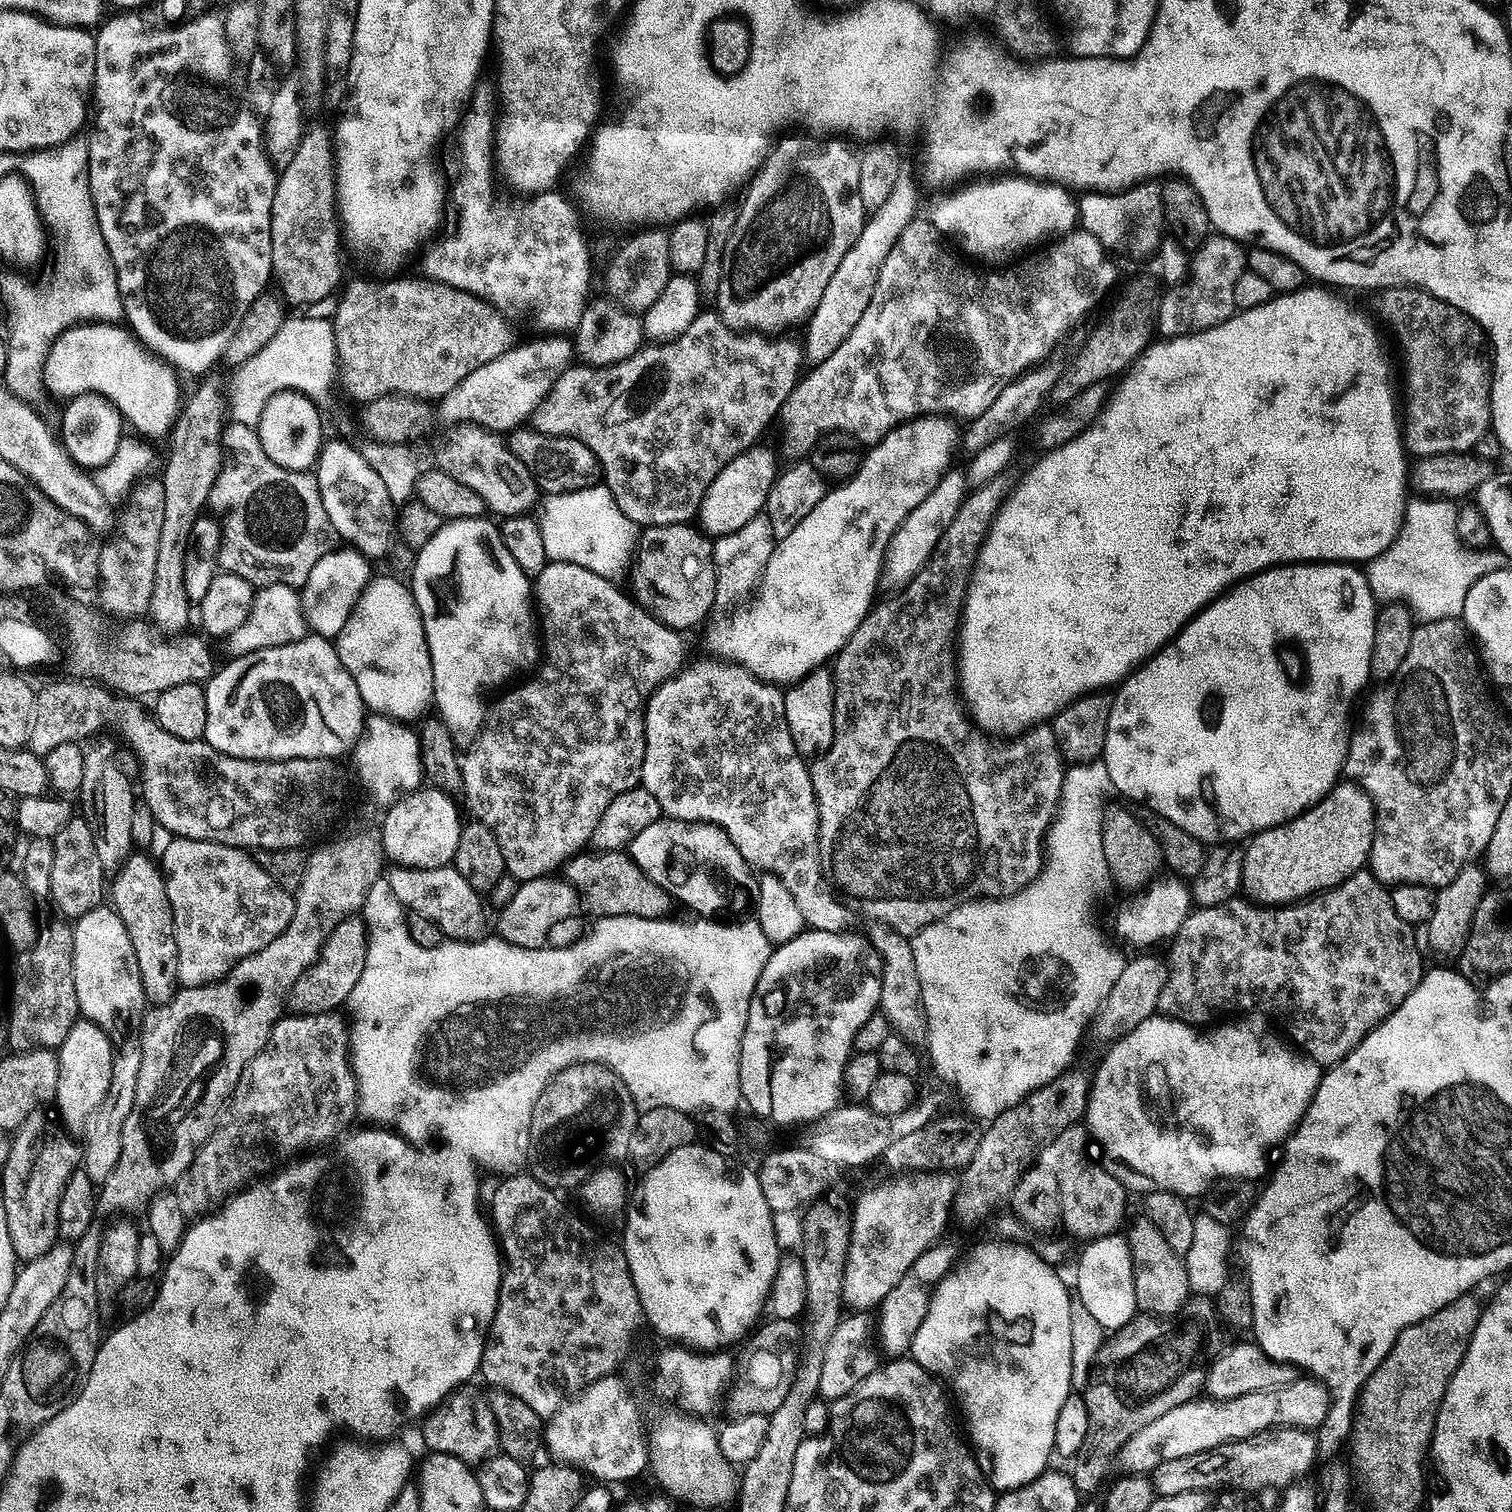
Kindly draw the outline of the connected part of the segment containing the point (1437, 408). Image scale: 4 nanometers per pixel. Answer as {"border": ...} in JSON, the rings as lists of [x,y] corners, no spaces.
{"border":[[[1385,288],[1383,291],[1379,293],[1380,296],[1376,300],[1376,312],[1378,315],[1381,316],[1382,319],[1385,320],[1386,323],[1389,324],[1390,327],[1392,327],[1392,332],[1394,335],[1396,335],[1396,340],[1398,343],[1400,343],[1400,356],[1402,359],[1404,359],[1404,406],[1402,402],[1402,439],[1404,442],[1405,449],[1409,453],[1413,452],[1413,457],[1419,458],[1422,456],[1433,456],[1434,454],[1446,454],[1447,452],[1472,452],[1473,449],[1475,449],[1475,444],[1479,442],[1480,439],[1483,438],[1484,435],[1489,435],[1491,426],[1492,426],[1492,403],[1490,402],[1490,390],[1492,389],[1492,370],[1490,367],[1490,360],[1487,355],[1485,355],[1486,352],[1486,337],[1484,335],[1484,329],[1481,328],[1480,323],[1477,322],[1474,318],[1470,318],[1467,316],[1466,313],[1464,313],[1462,310],[1458,310],[1454,306],[1450,306],[1446,302],[1442,302],[1438,298],[1434,298],[1434,294],[1430,294],[1429,292],[1425,292],[1423,288]]]}

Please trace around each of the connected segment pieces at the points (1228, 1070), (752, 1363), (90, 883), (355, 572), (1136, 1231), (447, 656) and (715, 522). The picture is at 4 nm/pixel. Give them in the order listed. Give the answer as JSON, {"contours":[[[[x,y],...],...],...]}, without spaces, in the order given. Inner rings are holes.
{"contours":[[[[1163,1014],[1151,1016],[1146,1018],[1146,1022],[1138,1022],[1138,1026],[1134,1026],[1134,1030],[1123,1039],[1115,1041],[1108,1050],[1110,1052],[1101,1060],[1096,1073],[1091,1073],[1086,1113],[1088,1135],[1095,1143],[1097,1140],[1104,1147],[1104,1157],[1102,1157],[1104,1168],[1111,1176],[1118,1178],[1118,1182],[1124,1185],[1125,1189],[1131,1190],[1133,1193],[1135,1193],[1134,1191],[1140,1192],[1139,1194],[1169,1192],[1185,1198],[1193,1198],[1192,1196],[1200,1198],[1213,1184],[1222,1180],[1259,1181],[1259,1176],[1263,1177],[1270,1168],[1268,1151],[1276,1147],[1279,1149],[1299,1126],[1304,1111],[1310,1106],[1320,1085],[1321,1065],[1289,1043],[1273,1027],[1269,1017],[1263,1014],[1244,1014],[1237,1020],[1240,1020],[1237,1024],[1228,1024],[1225,1028],[1218,1029],[1211,1040],[1208,1036],[1199,1036],[1196,1033],[1199,1031],[1193,1025],[1184,1024],[1181,1020],[1174,1020]]],[[[775,1318],[766,1320],[743,1341],[739,1349],[740,1357],[735,1357],[734,1371],[726,1388],[729,1417],[748,1414],[762,1414],[769,1417],[774,1410],[778,1410],[778,1406],[782,1406],[786,1390],[790,1390],[790,1382],[794,1378],[798,1359],[800,1325],[796,1320]]],[[[73,818],[62,826],[62,830],[52,837],[54,846],[54,866],[51,867],[50,888],[48,896],[56,903],[56,908],[61,917],[75,918],[86,914],[90,910],[101,907],[106,896],[106,873],[102,870],[102,862],[98,862],[98,850],[94,850],[94,834],[83,818]]],[[[351,546],[337,547],[318,558],[314,570],[310,570],[310,578],[306,578],[304,587],[299,589],[304,621],[315,635],[334,638],[342,626],[346,626],[346,618],[350,618],[358,598],[369,580],[373,579],[374,571],[368,564],[371,564],[369,557],[363,556]]],[[[1138,1216],[1125,1233],[1133,1262],[1134,1294],[1137,1307],[1151,1315],[1175,1315],[1190,1294],[1183,1259],[1175,1256],[1166,1238],[1145,1216]]],[[[483,515],[444,522],[434,536],[415,553],[416,565],[412,568],[412,580],[410,579],[412,597],[416,600],[416,605],[420,611],[422,626],[424,627],[424,637],[430,650],[430,662],[434,666],[434,694],[432,695],[434,712],[440,718],[441,722],[449,728],[450,734],[457,742],[463,742],[463,740],[472,742],[479,736],[481,728],[484,727],[486,713],[490,708],[489,701],[484,701],[488,696],[488,692],[494,691],[495,688],[501,687],[500,689],[503,689],[505,687],[503,684],[519,668],[530,667],[529,669],[531,669],[538,660],[538,620],[534,615],[533,585],[530,583],[529,576],[518,566],[518,562],[514,562],[510,550],[506,550],[504,540],[500,537],[500,529],[497,521],[495,519],[492,519],[493,521],[488,519],[492,518]]],[[[753,446],[747,452],[735,456],[726,466],[722,466],[714,482],[710,482],[710,486],[704,491],[698,511],[698,527],[701,532],[712,538],[734,534],[734,530],[750,522],[750,518],[765,511],[778,468],[772,465],[767,450],[760,447]]]]}

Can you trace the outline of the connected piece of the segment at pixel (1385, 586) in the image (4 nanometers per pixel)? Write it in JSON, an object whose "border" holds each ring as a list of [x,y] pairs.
{"border":[[[1412,498],[1404,505],[1404,523],[1392,542],[1373,560],[1367,561],[1366,575],[1372,596],[1377,602],[1402,604],[1408,608],[1417,621],[1454,620],[1464,615],[1466,594],[1478,578],[1487,572],[1509,567],[1506,554],[1497,550],[1481,550],[1468,547],[1460,539],[1456,529],[1457,505],[1443,498]]]}

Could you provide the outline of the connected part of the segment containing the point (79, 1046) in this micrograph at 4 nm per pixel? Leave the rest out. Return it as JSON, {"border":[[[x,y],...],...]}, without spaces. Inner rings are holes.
{"border":[[[83,1018],[66,1034],[66,1042],[56,1052],[58,1058],[58,1090],[55,1107],[60,1107],[58,1119],[65,1129],[72,1134],[83,1133],[86,1122],[102,1106],[106,1090],[110,1090],[110,1078],[114,1070],[114,1041],[94,1022]]]}

